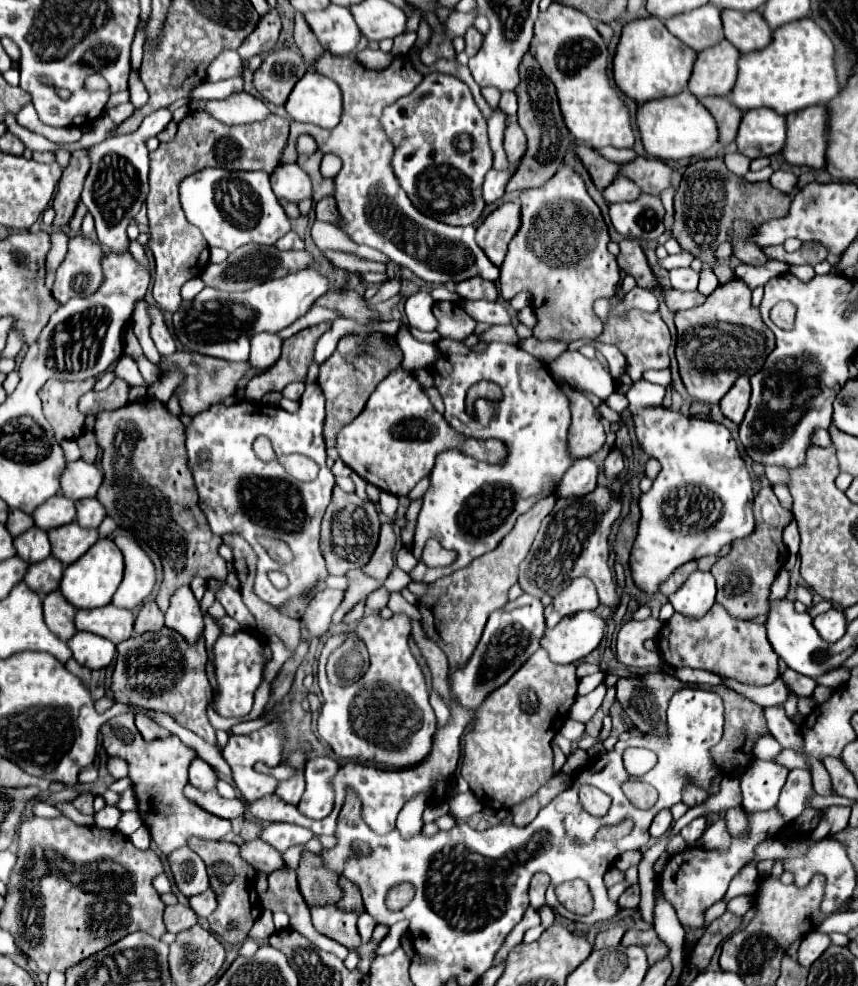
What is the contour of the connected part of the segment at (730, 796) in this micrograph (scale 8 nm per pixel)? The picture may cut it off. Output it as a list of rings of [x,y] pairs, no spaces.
[[[725,775],[719,783],[719,793],[711,795],[711,799],[705,799],[705,803],[701,803],[699,807],[689,809],[681,819],[677,819],[677,831],[681,831],[687,823],[691,823],[693,819],[707,815],[711,811],[723,811],[723,809],[731,809],[741,805],[741,787],[739,787],[739,777],[731,777]]]

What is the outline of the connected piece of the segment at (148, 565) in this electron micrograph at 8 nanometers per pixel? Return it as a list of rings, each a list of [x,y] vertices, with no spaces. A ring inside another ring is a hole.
[[[115,535],[115,545],[125,557],[125,577],[113,595],[113,605],[135,609],[155,587],[155,565],[131,535]]]

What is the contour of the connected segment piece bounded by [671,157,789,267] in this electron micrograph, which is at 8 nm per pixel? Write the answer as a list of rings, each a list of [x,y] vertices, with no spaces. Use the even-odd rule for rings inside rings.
[[[721,157],[697,159],[685,169],[681,185],[675,193],[675,223],[671,231],[683,251],[691,253],[695,259],[707,263],[709,267],[715,267],[719,265],[719,259],[715,259],[715,247],[719,243],[739,243],[741,233],[757,231],[757,227],[765,221],[785,217],[787,213],[789,197],[773,189],[769,181],[747,183],[727,171]]]

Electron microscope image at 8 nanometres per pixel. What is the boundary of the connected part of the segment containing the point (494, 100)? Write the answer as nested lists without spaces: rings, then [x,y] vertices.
[[[483,87],[481,93],[483,93],[485,101],[491,105],[491,109],[497,109],[497,105],[499,105],[499,97],[501,97],[501,91],[499,91],[497,87]]]

